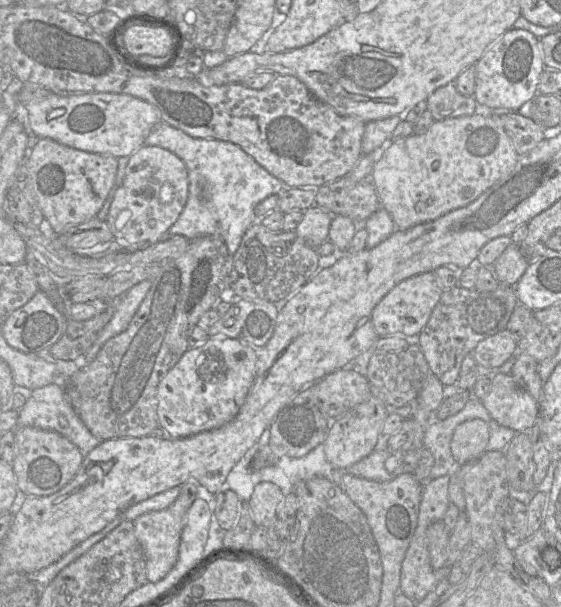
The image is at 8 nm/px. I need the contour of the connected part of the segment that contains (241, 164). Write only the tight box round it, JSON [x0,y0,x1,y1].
[144,122,293,256]

